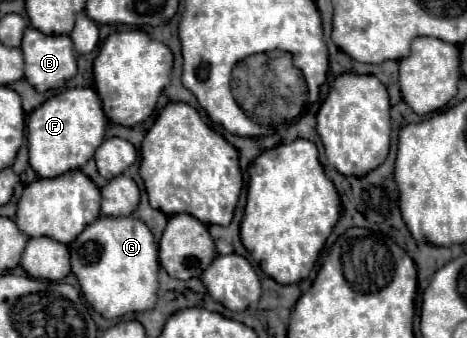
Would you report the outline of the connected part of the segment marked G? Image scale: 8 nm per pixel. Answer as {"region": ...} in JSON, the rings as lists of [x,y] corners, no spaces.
{"region":[[[99,216],[69,244],[71,270],[77,276],[85,300],[105,318],[141,312],[155,306],[159,256],[149,226],[135,216]]]}

